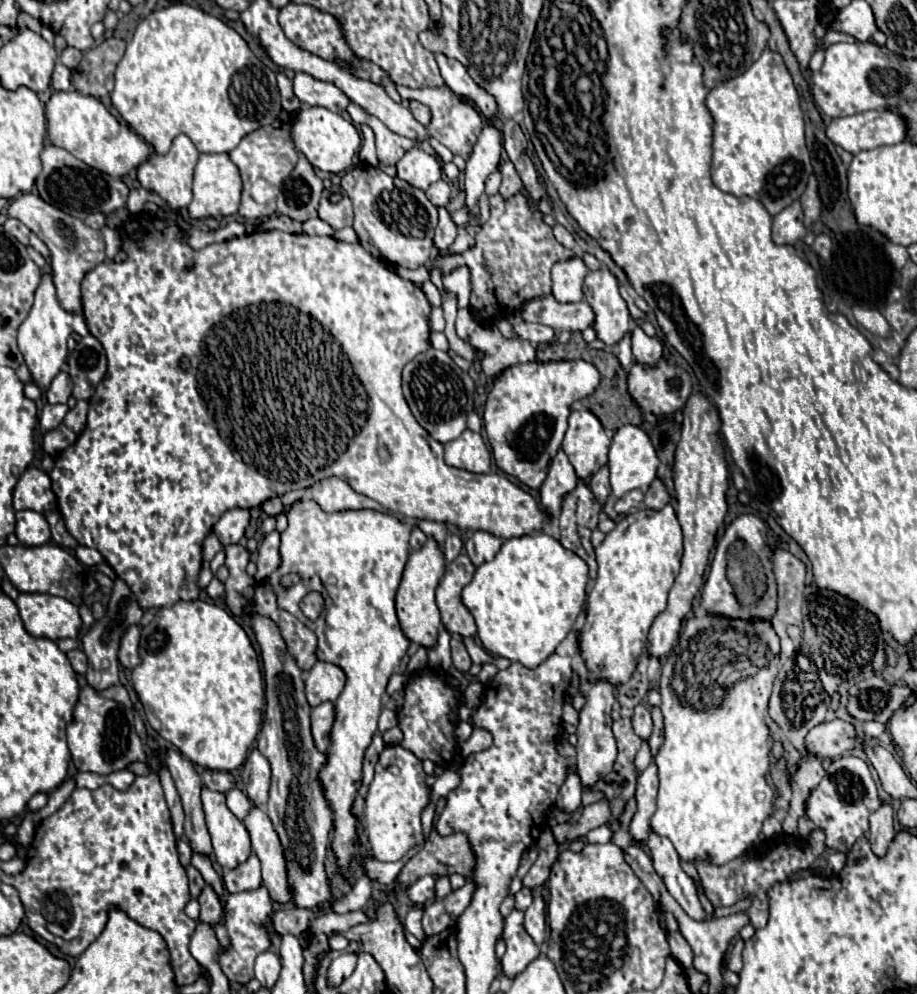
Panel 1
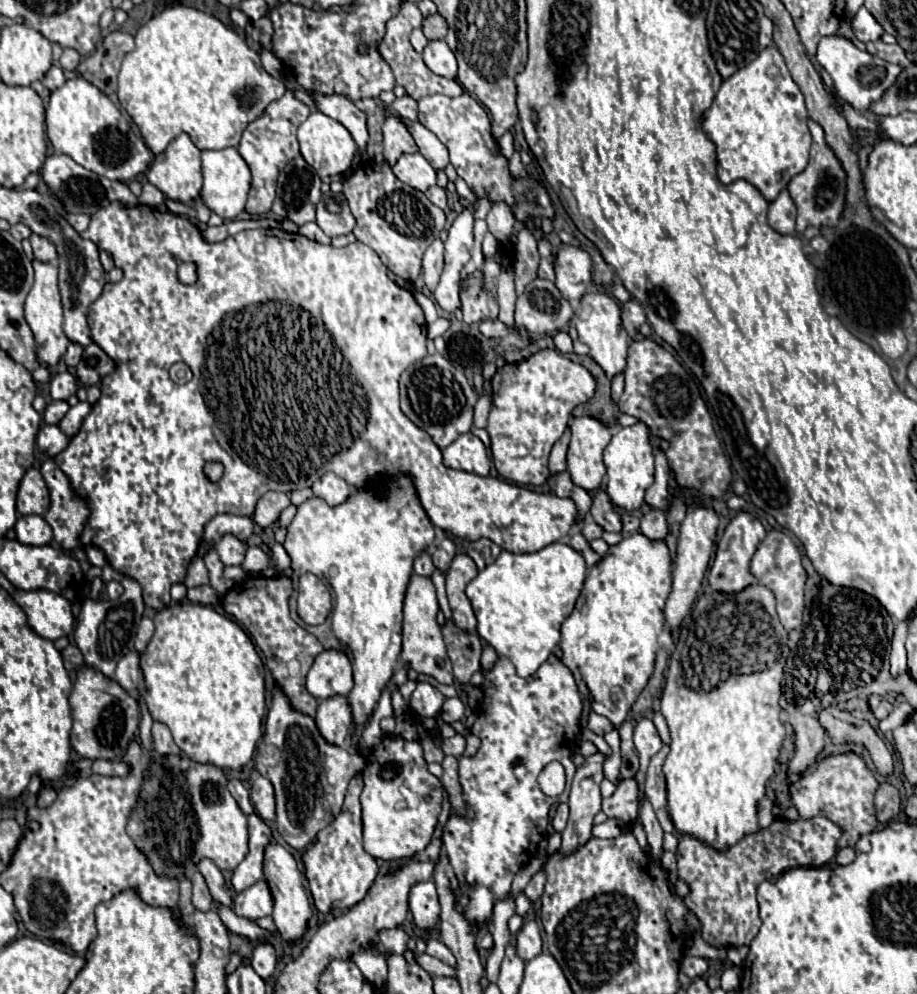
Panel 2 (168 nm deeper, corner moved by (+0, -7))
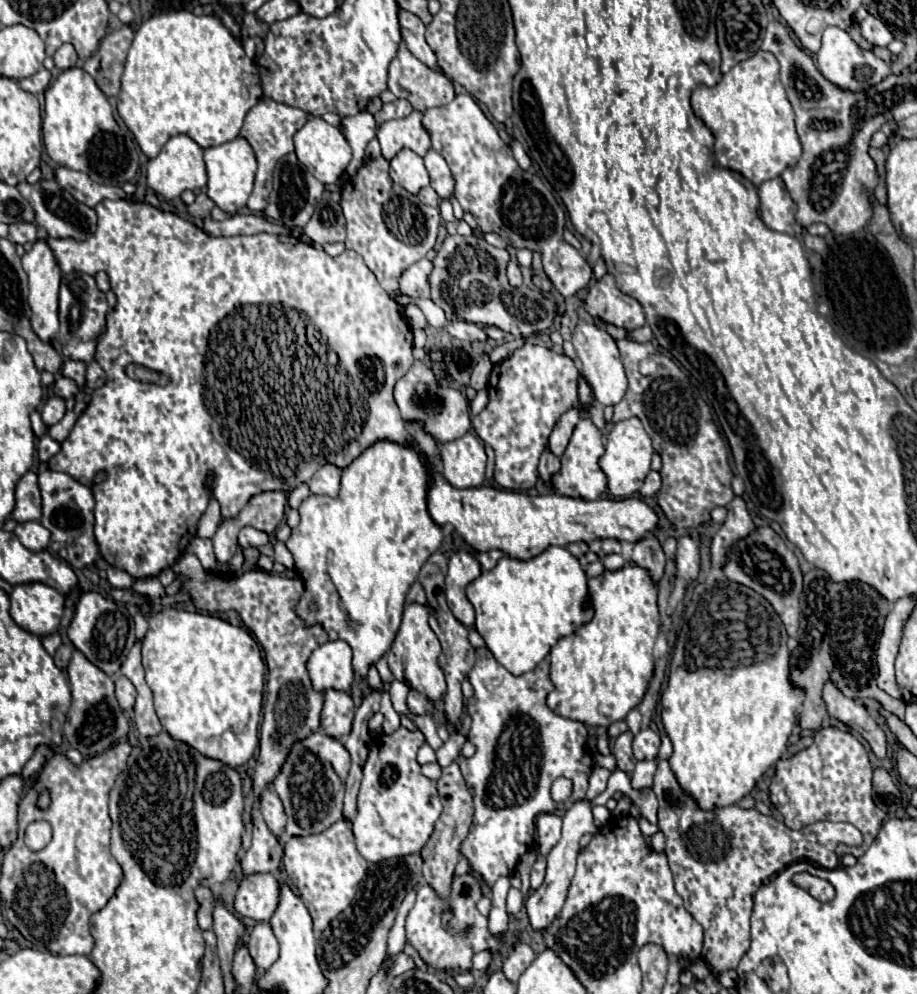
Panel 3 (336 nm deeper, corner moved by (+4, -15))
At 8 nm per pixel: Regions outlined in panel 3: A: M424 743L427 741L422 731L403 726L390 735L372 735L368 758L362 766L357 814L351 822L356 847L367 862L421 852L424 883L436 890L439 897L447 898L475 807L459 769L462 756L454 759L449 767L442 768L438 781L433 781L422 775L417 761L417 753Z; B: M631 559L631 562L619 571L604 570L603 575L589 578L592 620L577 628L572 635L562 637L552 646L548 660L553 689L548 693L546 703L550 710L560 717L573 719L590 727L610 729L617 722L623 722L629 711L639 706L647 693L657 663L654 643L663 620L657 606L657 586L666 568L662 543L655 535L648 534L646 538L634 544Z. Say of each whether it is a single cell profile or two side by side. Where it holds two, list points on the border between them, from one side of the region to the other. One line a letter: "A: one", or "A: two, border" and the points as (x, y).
A: two, border (437, 781), (436, 789), (442, 807), (432, 832), (420, 849), (421, 851)
B: two, border (630, 563), (643, 568), (649, 574), (649, 579), (656, 586)

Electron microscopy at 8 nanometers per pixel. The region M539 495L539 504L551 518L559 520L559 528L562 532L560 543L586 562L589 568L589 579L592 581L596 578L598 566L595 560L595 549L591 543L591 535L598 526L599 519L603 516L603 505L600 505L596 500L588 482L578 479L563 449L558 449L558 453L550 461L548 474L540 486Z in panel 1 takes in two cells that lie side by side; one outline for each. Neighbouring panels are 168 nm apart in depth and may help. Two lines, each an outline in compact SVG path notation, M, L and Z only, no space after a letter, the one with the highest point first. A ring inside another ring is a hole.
M558 449L558 453L550 461L548 474L539 489L539 504L551 518L555 519L559 516L565 495L576 488L578 481L580 479L566 453L563 449Z
M580 480L576 488L565 495L557 517L562 532L560 543L586 562L591 581L596 578L598 568L591 535L602 516L603 505L596 500L588 482Z

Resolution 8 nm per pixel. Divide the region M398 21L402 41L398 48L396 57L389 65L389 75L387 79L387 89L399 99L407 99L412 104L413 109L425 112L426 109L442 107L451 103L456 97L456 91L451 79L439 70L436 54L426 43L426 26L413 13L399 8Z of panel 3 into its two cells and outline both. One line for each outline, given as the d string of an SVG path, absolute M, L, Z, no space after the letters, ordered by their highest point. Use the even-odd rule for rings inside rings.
M399 8L398 21L402 40L406 42L410 53L420 59L420 62L428 65L430 69L439 70L436 54L426 43L426 26L424 26L422 20L413 13Z
M401 41L396 57L389 65L387 89L399 99L407 99L413 109L425 112L426 109L442 107L451 103L456 97L456 91L451 79L442 70L430 69L428 65L410 53L405 41Z

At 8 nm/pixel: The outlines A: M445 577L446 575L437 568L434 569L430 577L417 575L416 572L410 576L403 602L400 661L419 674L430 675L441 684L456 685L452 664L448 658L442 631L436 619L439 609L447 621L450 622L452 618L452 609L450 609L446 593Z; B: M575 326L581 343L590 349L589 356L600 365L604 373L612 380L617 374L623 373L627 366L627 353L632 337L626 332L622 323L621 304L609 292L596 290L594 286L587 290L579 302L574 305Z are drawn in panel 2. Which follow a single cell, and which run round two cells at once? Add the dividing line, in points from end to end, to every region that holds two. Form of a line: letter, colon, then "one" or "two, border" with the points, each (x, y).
A: two, border (430, 577), (435, 593), (439, 608)
B: one

